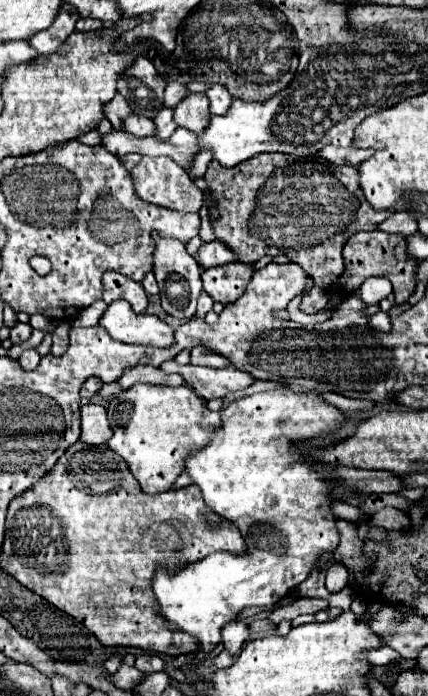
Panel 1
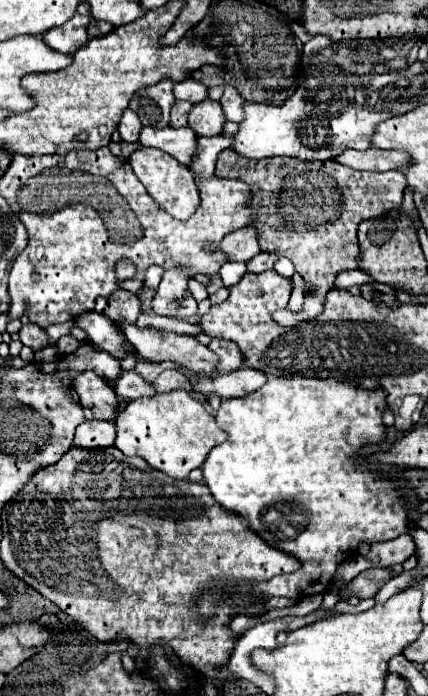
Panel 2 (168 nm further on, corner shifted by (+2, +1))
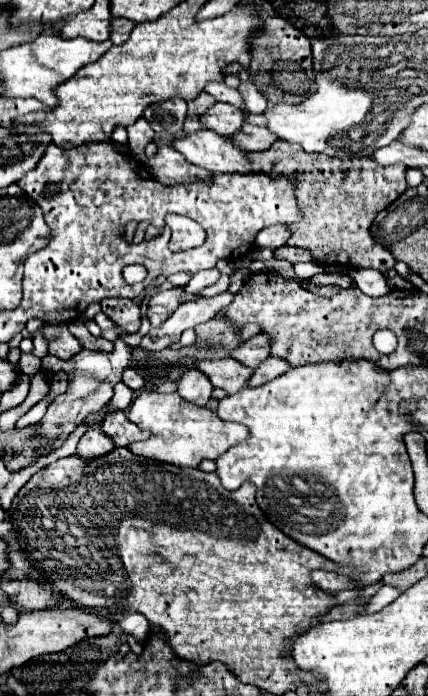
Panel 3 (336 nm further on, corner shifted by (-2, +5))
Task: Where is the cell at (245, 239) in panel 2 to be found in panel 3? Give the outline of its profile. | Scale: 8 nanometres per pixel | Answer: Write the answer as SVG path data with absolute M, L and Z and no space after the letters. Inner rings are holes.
M273 225L273 227L267 227L267 229L263 229L263 231L257 233L255 245L279 249L279 247L283 247L287 243L287 237L289 237L287 225Z

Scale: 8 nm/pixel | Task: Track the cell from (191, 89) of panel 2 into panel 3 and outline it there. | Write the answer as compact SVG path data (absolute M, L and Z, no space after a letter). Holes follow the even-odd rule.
M207 83L205 91L207 91L209 95L213 95L217 101L229 103L229 105L239 107L241 111L245 111L245 109L243 109L243 97L239 97L239 91L237 91L237 89L227 87L225 83Z

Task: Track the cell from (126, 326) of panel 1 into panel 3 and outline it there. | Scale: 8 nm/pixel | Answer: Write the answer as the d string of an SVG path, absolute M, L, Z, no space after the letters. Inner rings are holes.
M231 357L221 361L201 361L201 363L189 361L189 365L197 365L197 369L201 369L215 387L225 389L229 395L243 391L253 373L253 369L247 369L245 365L241 365Z

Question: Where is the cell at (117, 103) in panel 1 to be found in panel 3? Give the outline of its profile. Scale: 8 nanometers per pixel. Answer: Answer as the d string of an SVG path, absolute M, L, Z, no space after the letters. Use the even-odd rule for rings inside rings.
M139 117L139 121L135 121L131 127L127 127L129 133L129 149L133 155L143 155L145 147L155 141L155 131L147 125L147 121L143 117Z

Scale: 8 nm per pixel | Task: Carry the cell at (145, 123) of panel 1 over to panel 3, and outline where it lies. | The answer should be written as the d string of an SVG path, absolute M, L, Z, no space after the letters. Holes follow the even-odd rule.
M207 129L185 139L177 139L173 147L193 165L213 173L253 173L247 151L239 149L233 139Z

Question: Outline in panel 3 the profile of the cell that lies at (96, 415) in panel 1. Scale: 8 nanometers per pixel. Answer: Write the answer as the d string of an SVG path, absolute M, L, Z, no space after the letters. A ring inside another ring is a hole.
M89 429L77 443L77 455L85 461L111 453L111 449L115 449L113 441L101 429Z

